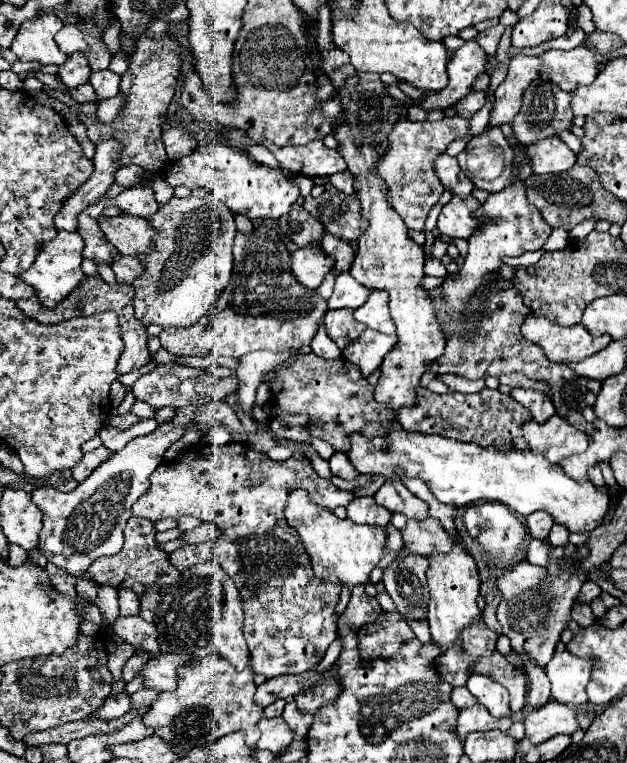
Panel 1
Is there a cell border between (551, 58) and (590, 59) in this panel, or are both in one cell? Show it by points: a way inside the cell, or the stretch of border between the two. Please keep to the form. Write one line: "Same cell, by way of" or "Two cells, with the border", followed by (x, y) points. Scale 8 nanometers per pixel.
Same cell, by way of (571, 62)

